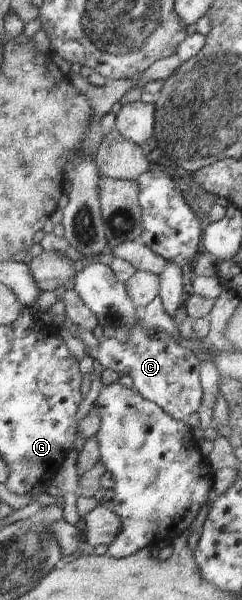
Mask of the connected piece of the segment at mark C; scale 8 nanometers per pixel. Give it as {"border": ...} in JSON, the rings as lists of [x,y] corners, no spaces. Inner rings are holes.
{"border":[[[134,324],[129,329],[127,342],[102,339],[94,357],[103,368],[109,368],[119,375],[128,375],[133,381],[132,388],[145,400],[151,400],[167,412],[173,420],[187,423],[189,416],[200,407],[199,361],[190,350],[177,345],[175,339],[159,327],[146,329],[142,324]]]}

